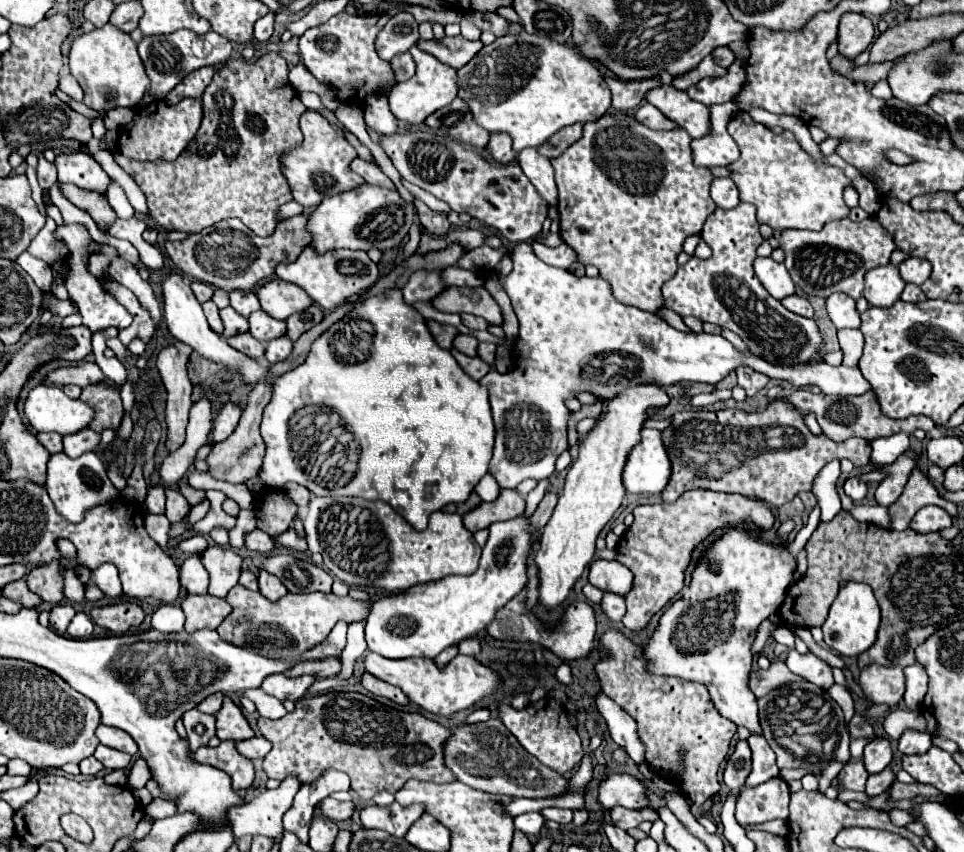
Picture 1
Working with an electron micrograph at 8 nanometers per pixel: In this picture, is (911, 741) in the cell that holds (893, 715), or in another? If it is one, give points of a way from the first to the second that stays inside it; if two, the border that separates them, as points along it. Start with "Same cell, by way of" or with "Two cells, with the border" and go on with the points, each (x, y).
Two cells, with the border (898, 741), (904, 735), (904, 732), (907, 732), (909, 729), (914, 729), (915, 731), (921, 733), (927, 733)

